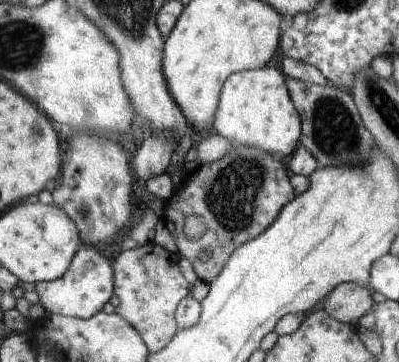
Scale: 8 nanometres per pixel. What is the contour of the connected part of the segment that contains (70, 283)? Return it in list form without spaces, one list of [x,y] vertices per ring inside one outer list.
[[[82,244],[73,255],[69,270],[59,279],[34,283],[34,290],[39,294],[40,305],[59,316],[71,316],[79,319],[89,319],[101,312],[105,304],[114,295],[112,267],[109,260],[95,247]]]

